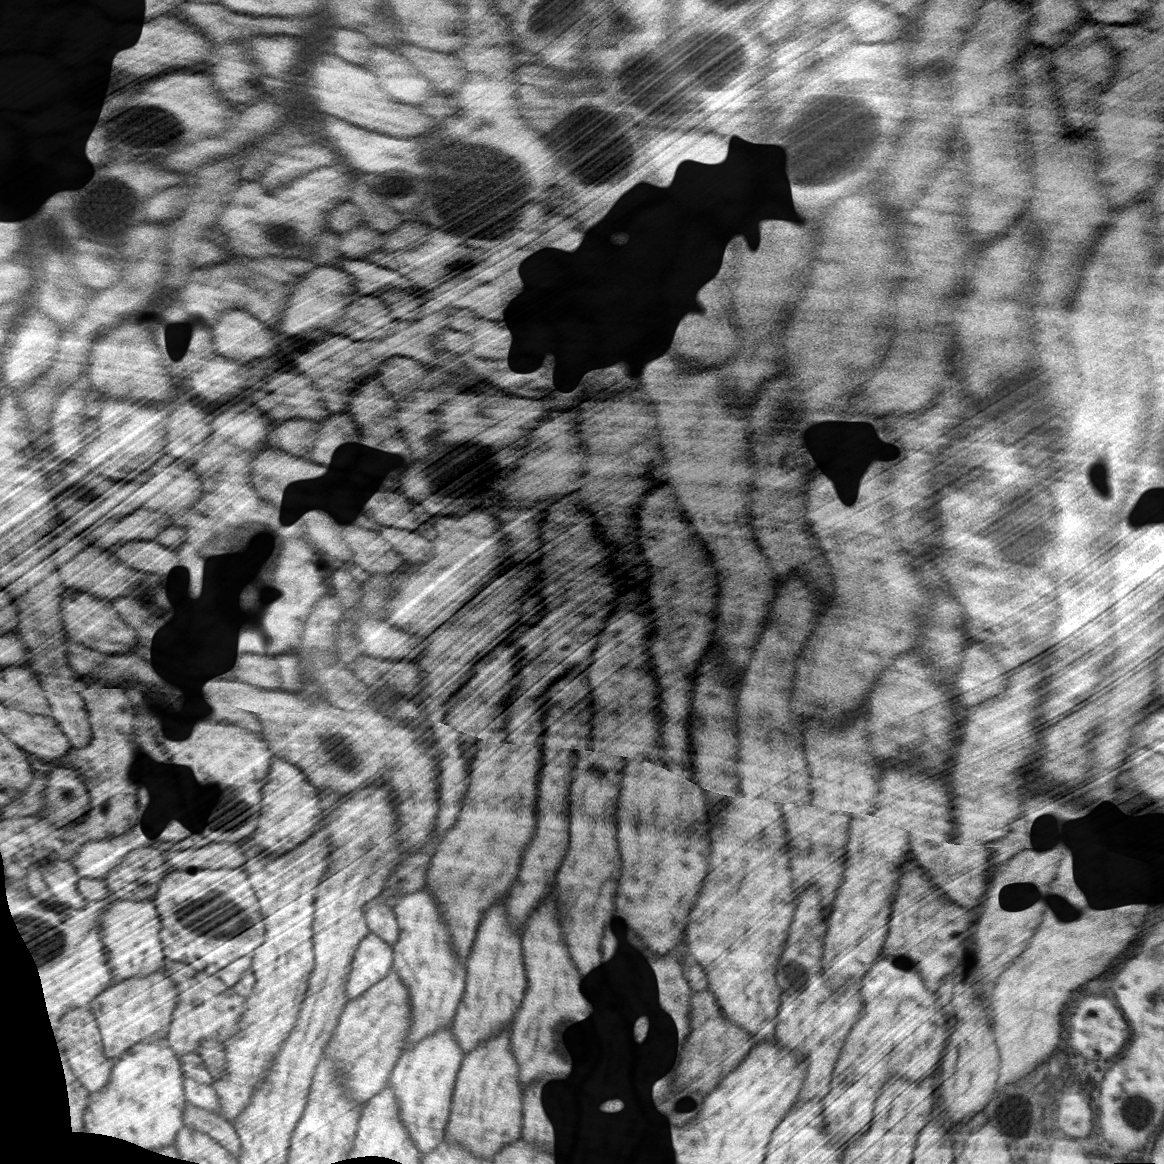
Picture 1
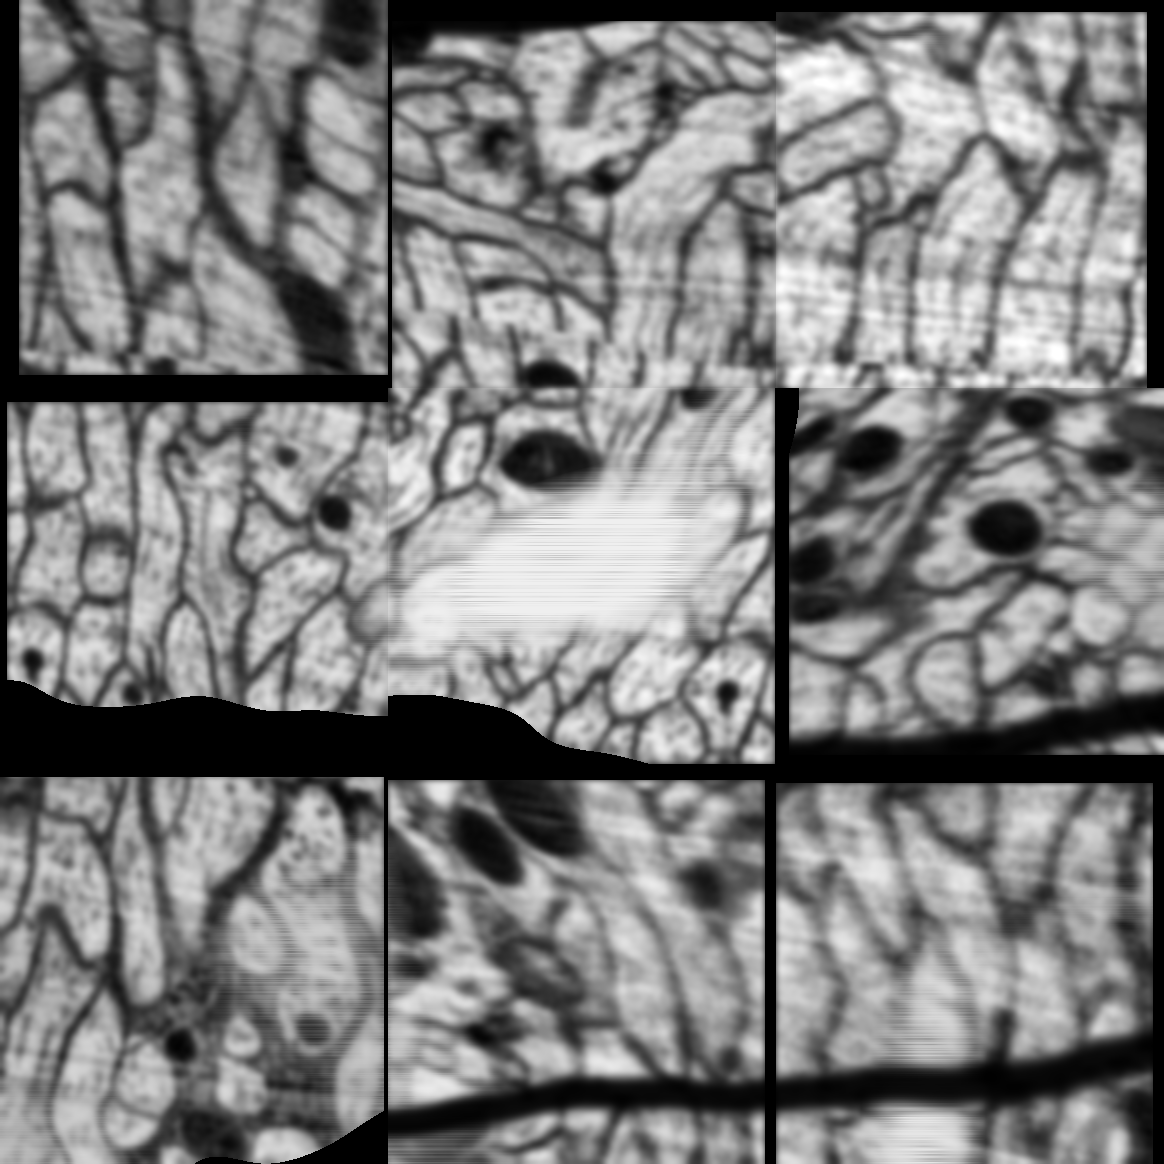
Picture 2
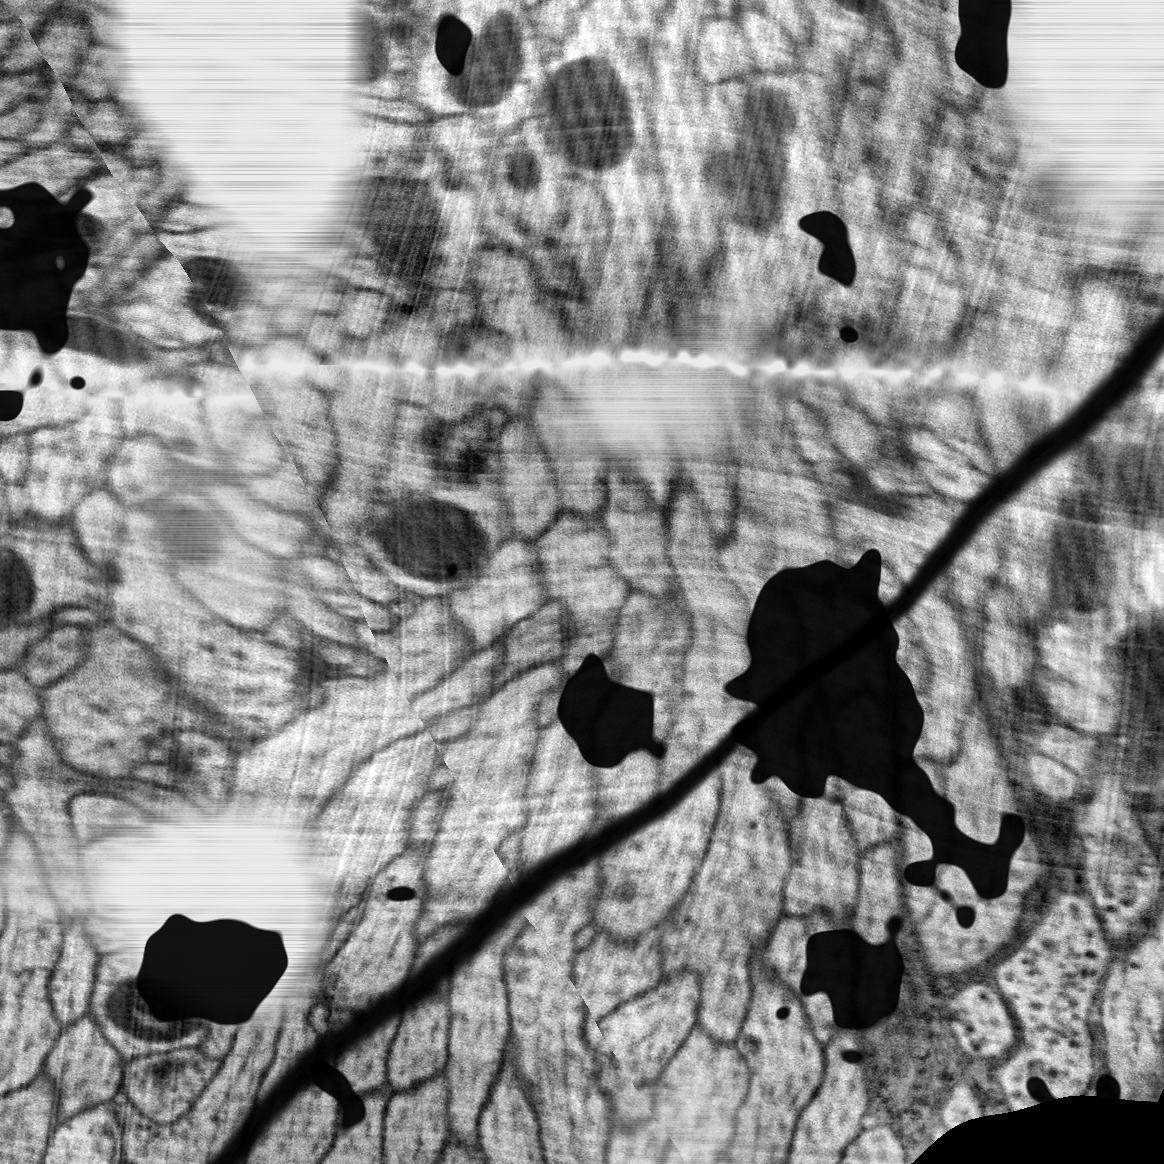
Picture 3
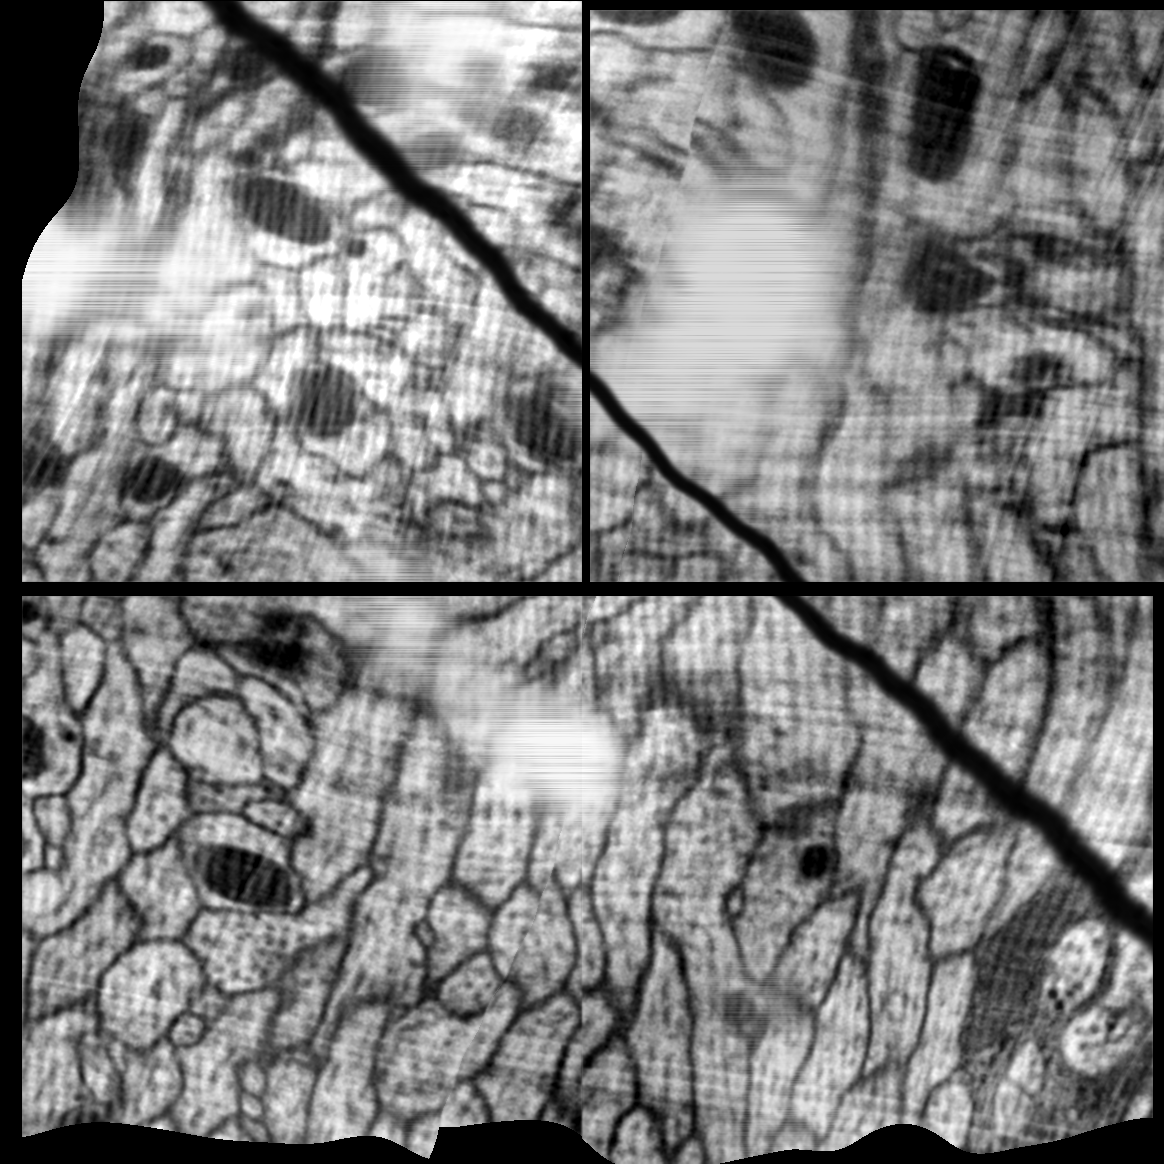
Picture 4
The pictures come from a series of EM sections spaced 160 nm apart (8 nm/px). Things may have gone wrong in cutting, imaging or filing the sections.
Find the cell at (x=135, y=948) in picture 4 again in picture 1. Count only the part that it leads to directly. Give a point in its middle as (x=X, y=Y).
(x=145, y=1106)

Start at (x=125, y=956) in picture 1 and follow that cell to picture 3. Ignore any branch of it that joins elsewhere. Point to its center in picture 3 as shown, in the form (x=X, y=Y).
(x=70, y=992)

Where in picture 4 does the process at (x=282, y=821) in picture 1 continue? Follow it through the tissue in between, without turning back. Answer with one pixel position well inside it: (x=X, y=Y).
(x=287, y=739)

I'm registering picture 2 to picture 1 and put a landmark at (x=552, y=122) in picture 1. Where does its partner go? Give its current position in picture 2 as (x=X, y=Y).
(x=441, y=821)

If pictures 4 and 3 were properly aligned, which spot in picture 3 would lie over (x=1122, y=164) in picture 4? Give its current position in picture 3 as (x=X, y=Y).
(x=956, y=239)

